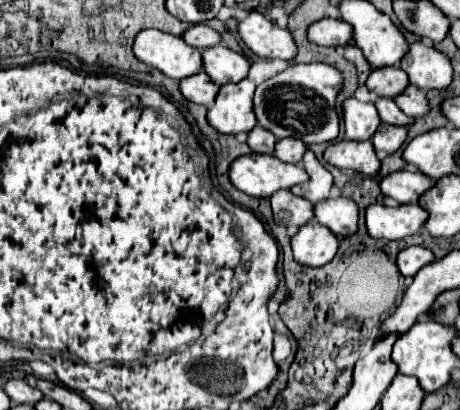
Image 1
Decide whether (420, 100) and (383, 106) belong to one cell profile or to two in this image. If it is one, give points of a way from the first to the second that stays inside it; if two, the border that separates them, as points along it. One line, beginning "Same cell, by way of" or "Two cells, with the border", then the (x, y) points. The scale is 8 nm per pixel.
Two cells, with the border (394, 99), (396, 106), (398, 106), (398, 108), (400, 108), (400, 110), (404, 114), (406, 114), (406, 116), (409, 116), (410, 118), (414, 119)

